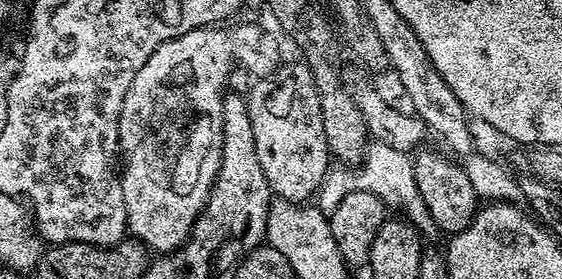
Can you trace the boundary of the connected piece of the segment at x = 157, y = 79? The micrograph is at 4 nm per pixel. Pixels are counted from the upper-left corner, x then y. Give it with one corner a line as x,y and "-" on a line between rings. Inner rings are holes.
242,23
239,27
211,25
197,27
156,49
144,69
136,73
118,122
120,159
126,162
120,178
124,193
126,226
129,234
154,253
173,253
190,238
198,216
210,199
210,190
218,179
222,164
222,102
227,94
226,82
234,66
243,67
253,77
274,74
283,62
278,43
262,27

